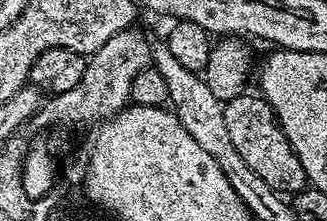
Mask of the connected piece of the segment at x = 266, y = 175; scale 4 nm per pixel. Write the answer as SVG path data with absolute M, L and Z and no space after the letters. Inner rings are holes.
M244 93L225 103L223 121L227 121L227 134L235 144L239 157L271 185L271 189L282 193L296 193L306 190L307 180L303 165L297 160L297 154L287 141L277 115L271 105L260 94Z

